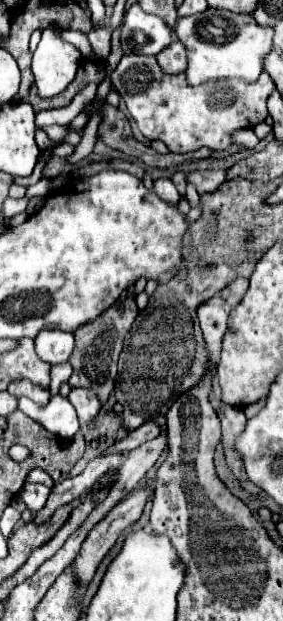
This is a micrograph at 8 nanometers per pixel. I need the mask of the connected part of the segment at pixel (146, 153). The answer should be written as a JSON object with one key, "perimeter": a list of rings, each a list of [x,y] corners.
{"perimeter":[[[104,104],[102,110],[104,110],[104,120],[102,120],[100,130],[98,130],[100,140],[114,150],[120,150],[128,156],[134,156],[134,158],[142,160],[148,166],[168,168],[168,166],[178,166],[184,160],[208,158],[208,154],[214,154],[214,150],[210,150],[210,148],[200,148],[200,150],[190,152],[190,154],[174,154],[174,152],[158,154],[154,148],[148,148],[148,146],[140,144],[138,140],[134,140],[134,136],[130,132],[128,118],[118,108],[112,108],[112,106]]]}

